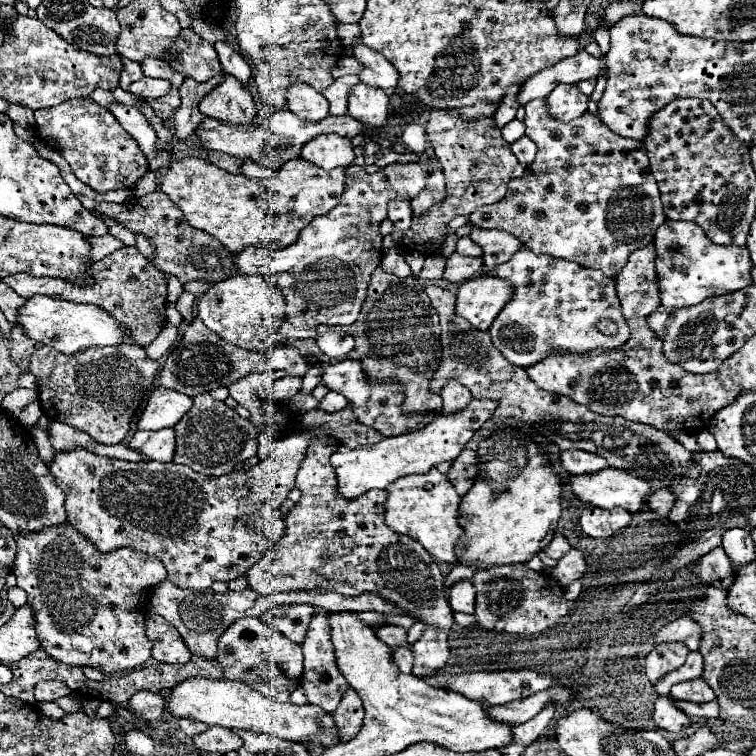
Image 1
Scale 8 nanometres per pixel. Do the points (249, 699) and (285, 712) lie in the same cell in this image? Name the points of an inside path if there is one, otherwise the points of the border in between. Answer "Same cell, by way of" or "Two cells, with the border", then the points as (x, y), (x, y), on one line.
Same cell, by way of (267, 714)

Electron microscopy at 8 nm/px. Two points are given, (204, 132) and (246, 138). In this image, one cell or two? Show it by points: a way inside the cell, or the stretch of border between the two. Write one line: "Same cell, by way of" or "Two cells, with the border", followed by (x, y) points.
Same cell, by way of (230, 139)

